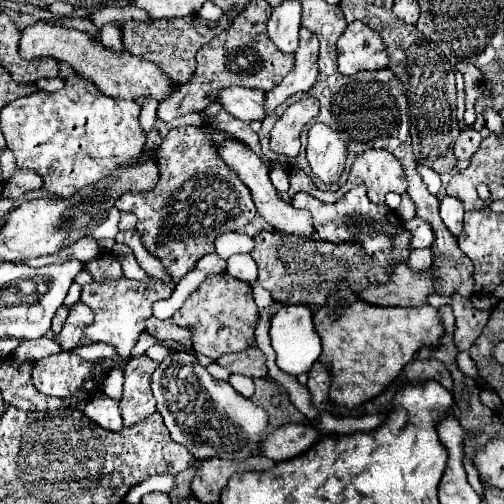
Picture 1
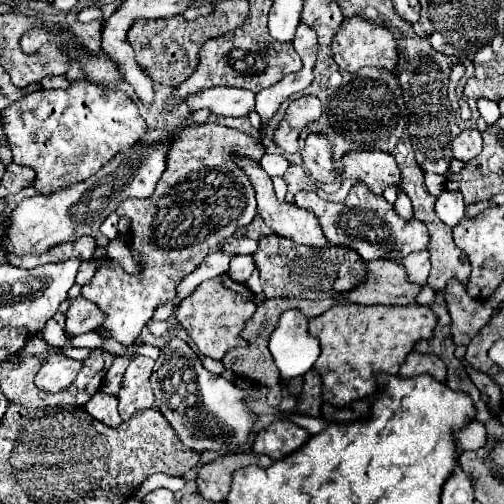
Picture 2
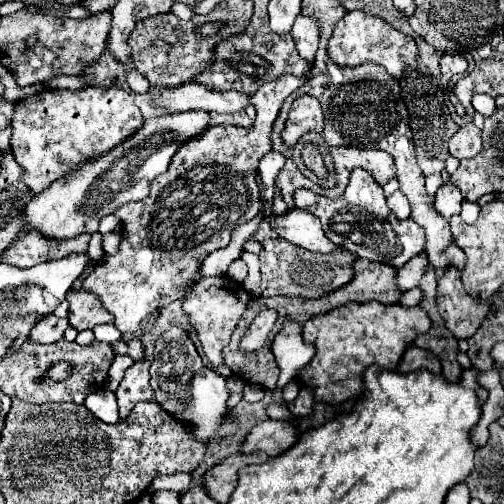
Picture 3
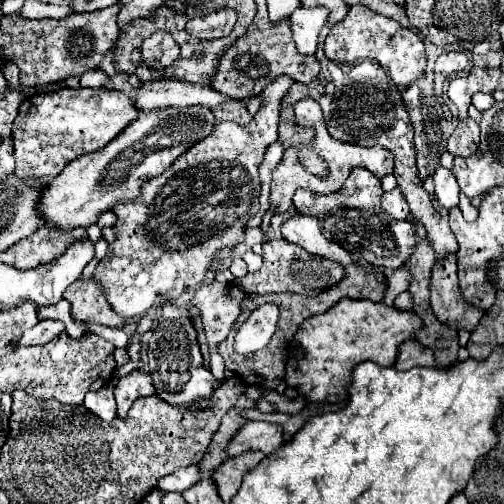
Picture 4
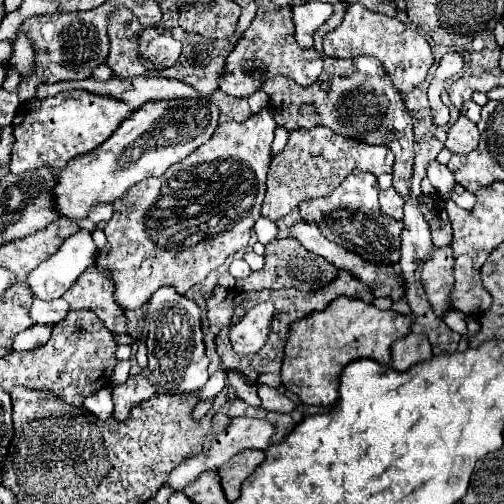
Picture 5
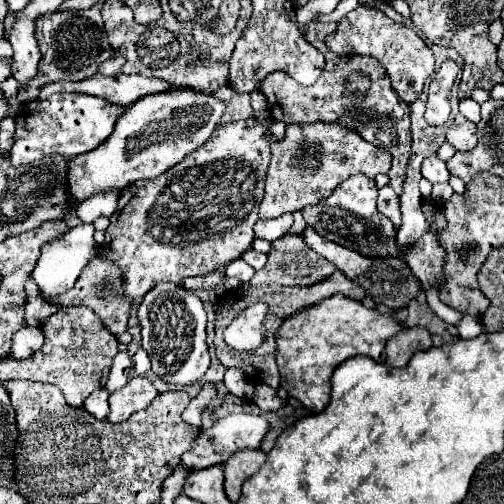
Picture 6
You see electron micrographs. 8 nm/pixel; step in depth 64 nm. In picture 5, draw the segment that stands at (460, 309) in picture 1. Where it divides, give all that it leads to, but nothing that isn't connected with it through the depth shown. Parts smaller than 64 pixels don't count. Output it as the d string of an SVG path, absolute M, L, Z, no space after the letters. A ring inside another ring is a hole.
M434 248L430 260L424 262L424 290L432 304L432 310L444 318L450 304L450 292L454 288L454 252L452 248Z

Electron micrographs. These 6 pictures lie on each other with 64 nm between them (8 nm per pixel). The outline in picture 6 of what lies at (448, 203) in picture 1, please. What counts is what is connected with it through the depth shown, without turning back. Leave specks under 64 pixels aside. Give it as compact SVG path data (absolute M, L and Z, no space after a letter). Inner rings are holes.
M436 154L434 156L428 156L422 162L422 176L426 180L430 180L432 184L436 184L436 182L448 182L450 180L450 172L448 172L446 164Z

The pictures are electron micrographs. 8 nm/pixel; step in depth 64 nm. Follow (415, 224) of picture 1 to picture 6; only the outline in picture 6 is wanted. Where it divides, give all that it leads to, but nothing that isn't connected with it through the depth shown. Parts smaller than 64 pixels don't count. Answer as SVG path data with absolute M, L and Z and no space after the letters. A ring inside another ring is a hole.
M350 176L320 204L304 206L302 214L304 214L306 224L312 226L320 236L324 236L344 248L356 250L358 254L368 256L368 258L386 258L386 256L394 258L394 256L398 256L396 228L386 216L380 216L380 212L376 208L376 198L378 198L378 188L372 178Z

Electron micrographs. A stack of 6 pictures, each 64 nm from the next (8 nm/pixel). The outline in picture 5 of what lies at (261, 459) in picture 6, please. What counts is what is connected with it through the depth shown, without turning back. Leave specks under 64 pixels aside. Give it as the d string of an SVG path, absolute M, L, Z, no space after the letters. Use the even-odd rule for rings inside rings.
M244 450L236 454L228 464L220 466L218 476L220 476L220 484L228 502L234 502L240 496L240 486L244 478L248 478L262 460L264 460L264 452Z

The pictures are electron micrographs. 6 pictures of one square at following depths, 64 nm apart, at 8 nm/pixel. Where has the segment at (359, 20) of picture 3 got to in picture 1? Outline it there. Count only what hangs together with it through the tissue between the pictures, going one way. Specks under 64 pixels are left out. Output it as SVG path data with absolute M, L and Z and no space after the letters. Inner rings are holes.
M358 20L348 24L338 40L340 74L352 76L362 70L380 70L386 68L386 64L388 56L378 32Z

